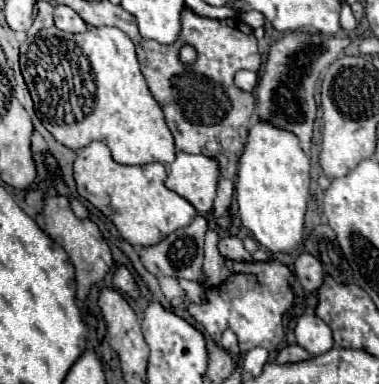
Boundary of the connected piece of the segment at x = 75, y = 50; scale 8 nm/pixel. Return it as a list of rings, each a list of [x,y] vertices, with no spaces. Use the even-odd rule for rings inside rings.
[[[59,28],[41,30],[21,44],[21,72],[35,102],[35,112],[43,126],[57,142],[71,150],[87,146],[91,140],[101,140],[109,146],[113,160],[119,164],[171,164],[175,160],[175,142],[165,124],[161,106],[151,96],[141,74],[135,44],[119,28],[91,28],[83,34],[67,34]]]

